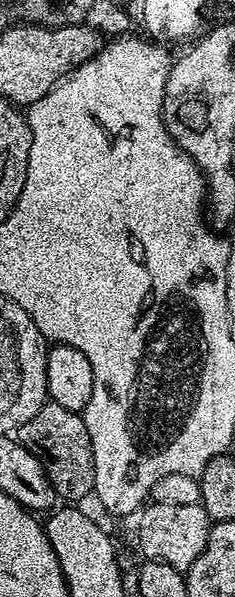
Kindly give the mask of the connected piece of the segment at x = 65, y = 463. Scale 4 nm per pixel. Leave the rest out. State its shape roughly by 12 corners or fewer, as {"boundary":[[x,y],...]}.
{"boundary":[[48,402],[17,429],[60,501],[95,491],[82,415]]}

